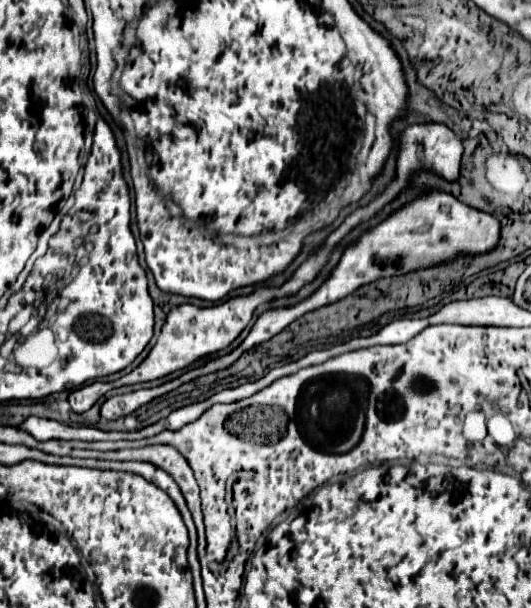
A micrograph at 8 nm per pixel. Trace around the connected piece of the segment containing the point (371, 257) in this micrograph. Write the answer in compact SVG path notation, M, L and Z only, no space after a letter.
M427 190L425 194L417 196L415 200L407 202L405 206L401 206L399 210L395 210L391 216L387 216L383 222L379 222L377 226L365 230L355 242L351 242L345 252L341 254L337 266L331 270L329 278L305 300L287 306L287 308L271 308L265 310L263 314L259 314L259 318L255 320L255 324L251 326L247 338L229 354L223 356L215 356L211 360L207 360L203 366L191 368L187 372L183 372L179 378L169 380L161 386L153 386L153 388L143 388L143 390L135 390L129 394L121 394L121 396L111 396L109 400L103 402L101 406L101 416L107 420L117 420L123 418L131 412L135 412L139 406L151 402L153 398L167 394L171 390L175 390L177 386L181 386L183 382L189 382L197 376L209 374L209 372L217 372L227 368L229 364L233 364L245 350L273 338L275 334L279 334L287 324L291 324L293 320L297 320L299 316L303 316L305 312L311 312L319 306L325 304L333 304L341 298L345 298L347 294L351 294L353 290L357 290L363 284L369 284L381 276L395 276L395 274L405 274L409 270L417 270L417 268L427 268L427 266L437 266L439 262L451 260L459 254L483 254L489 252L497 246L499 240L499 220L493 218L491 214L473 210L465 204L459 204L457 200L445 200L449 194L441 192L441 190Z

